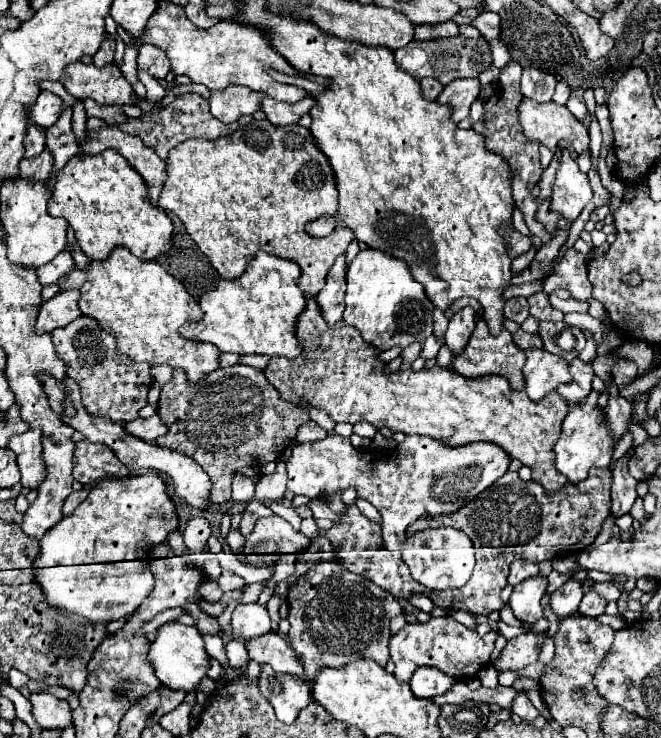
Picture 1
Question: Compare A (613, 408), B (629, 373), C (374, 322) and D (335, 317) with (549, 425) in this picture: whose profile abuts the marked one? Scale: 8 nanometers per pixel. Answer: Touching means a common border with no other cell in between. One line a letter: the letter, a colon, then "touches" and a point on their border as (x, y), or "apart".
A: apart
B: apart
C: touches (361, 336)
D: touches (322, 316)

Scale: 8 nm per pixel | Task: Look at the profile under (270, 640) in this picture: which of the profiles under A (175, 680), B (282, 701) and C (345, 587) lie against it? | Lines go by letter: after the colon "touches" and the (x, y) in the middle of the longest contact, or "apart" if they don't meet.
A: apart
B: touches (287, 674)
C: touches (299, 657)

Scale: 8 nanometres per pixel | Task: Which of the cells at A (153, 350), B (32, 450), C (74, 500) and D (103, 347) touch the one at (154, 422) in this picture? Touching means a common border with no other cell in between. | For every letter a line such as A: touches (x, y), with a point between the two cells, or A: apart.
A: apart
B: apart
C: apart
D: touches (131, 420)

